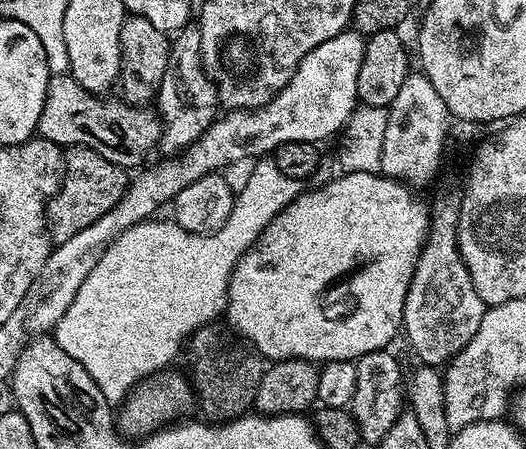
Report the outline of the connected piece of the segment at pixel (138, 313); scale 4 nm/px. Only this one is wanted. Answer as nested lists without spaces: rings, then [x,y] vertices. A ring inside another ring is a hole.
[[[159,220],[133,224],[133,228],[121,232],[117,236],[117,240],[113,240],[113,244],[109,244],[109,248],[105,248],[105,256],[101,256],[101,260],[97,260],[97,264],[93,267],[93,272],[89,272],[89,276],[85,276],[81,288],[77,288],[77,296],[73,296],[73,304],[69,304],[65,316],[61,316],[61,320],[53,331],[55,343],[61,348],[65,348],[65,352],[69,352],[69,356],[73,356],[73,360],[77,360],[77,364],[81,364],[81,368],[85,368],[85,372],[89,372],[89,376],[93,376],[93,384],[97,384],[97,388],[101,388],[101,396],[105,396],[105,400],[112,404],[122,404],[140,382],[151,377],[152,374],[168,369],[172,365],[171,361],[178,354],[180,357],[181,351],[191,335],[196,330],[200,330],[202,326],[212,325],[216,321],[215,317],[218,314],[220,317],[226,311],[227,289],[229,280],[233,276],[233,268],[239,263],[244,252],[259,239],[255,234],[220,234],[219,231],[212,234],[194,234],[178,226],[174,220],[155,221]]]

